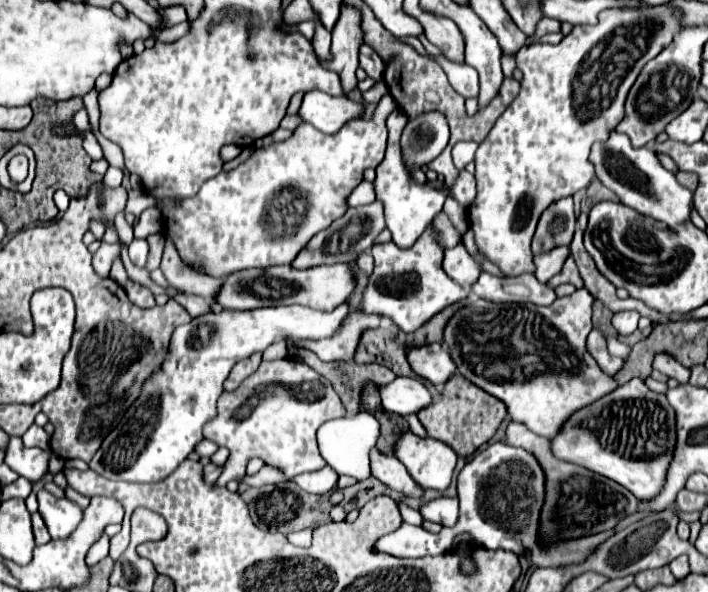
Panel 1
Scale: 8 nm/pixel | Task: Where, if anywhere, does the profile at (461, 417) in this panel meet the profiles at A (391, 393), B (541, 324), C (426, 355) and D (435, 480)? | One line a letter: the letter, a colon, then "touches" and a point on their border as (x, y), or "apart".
A: touches (425, 407)
B: touches (485, 392)
C: touches (449, 379)
D: touches (445, 444)

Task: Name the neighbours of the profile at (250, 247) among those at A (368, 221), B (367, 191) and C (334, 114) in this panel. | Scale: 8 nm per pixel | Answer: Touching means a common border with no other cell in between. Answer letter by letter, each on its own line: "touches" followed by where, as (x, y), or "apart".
A: touches (318, 232)
B: touches (351, 192)
C: touches (327, 133)

